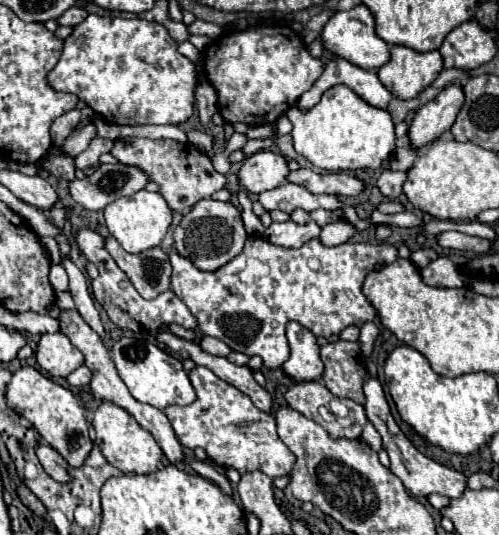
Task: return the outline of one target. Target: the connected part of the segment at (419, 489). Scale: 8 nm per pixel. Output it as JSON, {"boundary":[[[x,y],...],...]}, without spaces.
{"boundary":[[[374,376],[366,378],[366,382],[364,382],[364,394],[366,394],[366,404],[364,404],[366,416],[374,424],[374,428],[380,432],[384,448],[386,448],[386,452],[390,456],[390,470],[402,480],[402,484],[406,486],[406,490],[412,496],[416,496],[416,498],[426,498],[430,494],[442,494],[442,496],[448,496],[448,498],[460,498],[464,494],[464,490],[466,490],[466,476],[462,472],[454,470],[454,468],[438,464],[432,458],[426,458],[424,454],[420,454],[412,446],[412,442],[404,436],[404,432],[394,422],[378,378],[374,378]]]}

